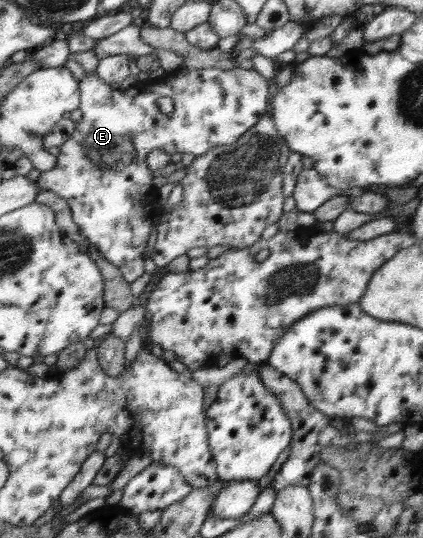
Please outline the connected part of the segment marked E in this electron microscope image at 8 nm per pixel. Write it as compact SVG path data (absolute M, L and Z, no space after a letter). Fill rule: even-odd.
M240 66L226 70L222 70L218 67L203 69L181 67L159 80L138 81L137 84L127 90L116 90L116 88L111 86L105 78L102 78L97 72L93 72L86 74L81 80L81 92L81 111L83 112L83 118L77 122L78 128L70 137L70 140L61 146L58 166L56 166L54 170L50 170L50 172L42 171L41 176L38 179L38 184L42 189L48 189L55 192L57 195L67 200L71 206L74 221L80 226L82 233L103 252L102 255L104 255L104 258L110 260L110 262L120 268L122 268L124 263L146 256L149 242L153 237L154 222L158 216L160 216L160 207L158 206L158 196L160 196L160 192L154 188L154 174L152 173L153 170L150 168L148 156L150 156L154 150L165 150L170 154L193 154L195 157L200 157L202 154L208 152L208 150L216 148L216 146L234 144L240 136L247 130L250 130L250 128L260 120L262 114L266 114L266 112L262 112L262 110L268 110L268 80L266 80L264 76L260 76L258 72L254 72L254 68L244 69ZM166 97L173 99L175 106L173 113L164 114L162 108L160 108L160 104L158 104L160 98Z

